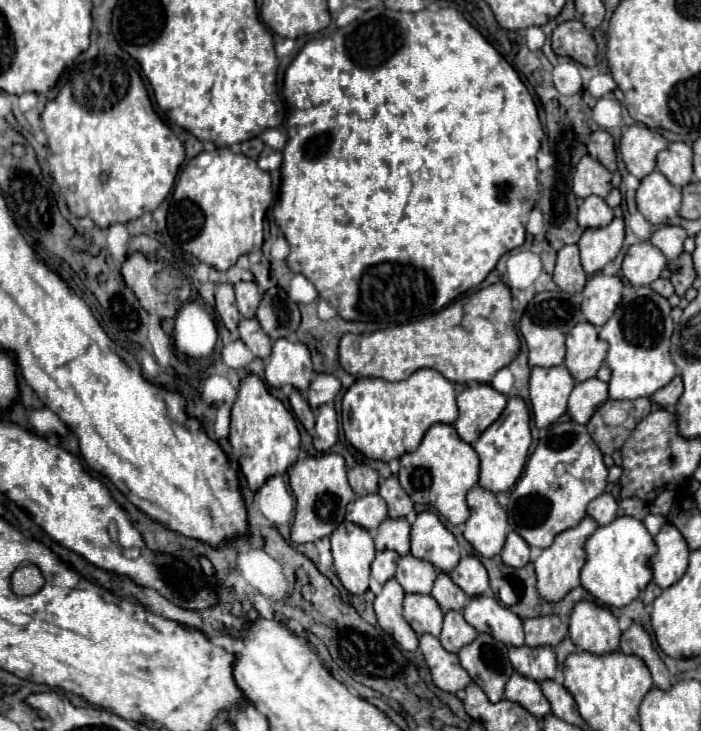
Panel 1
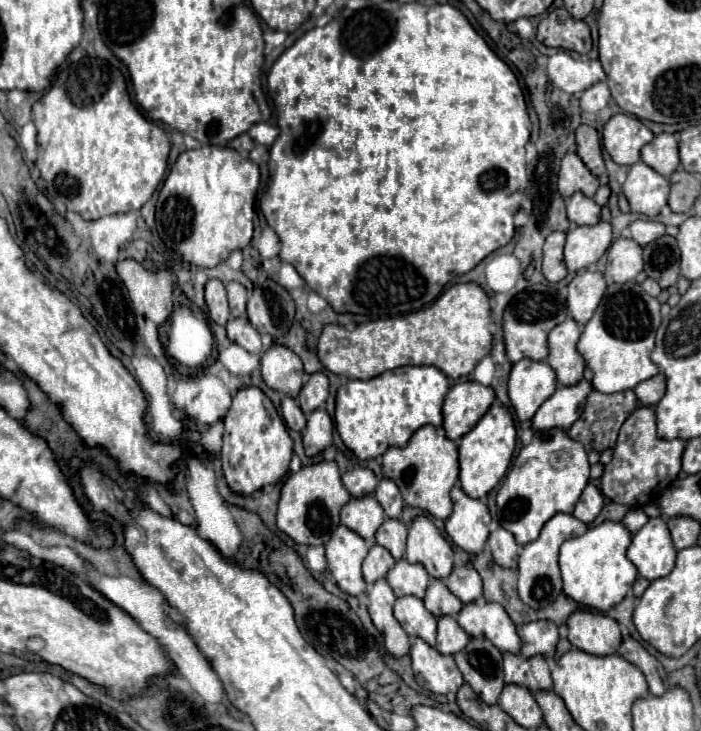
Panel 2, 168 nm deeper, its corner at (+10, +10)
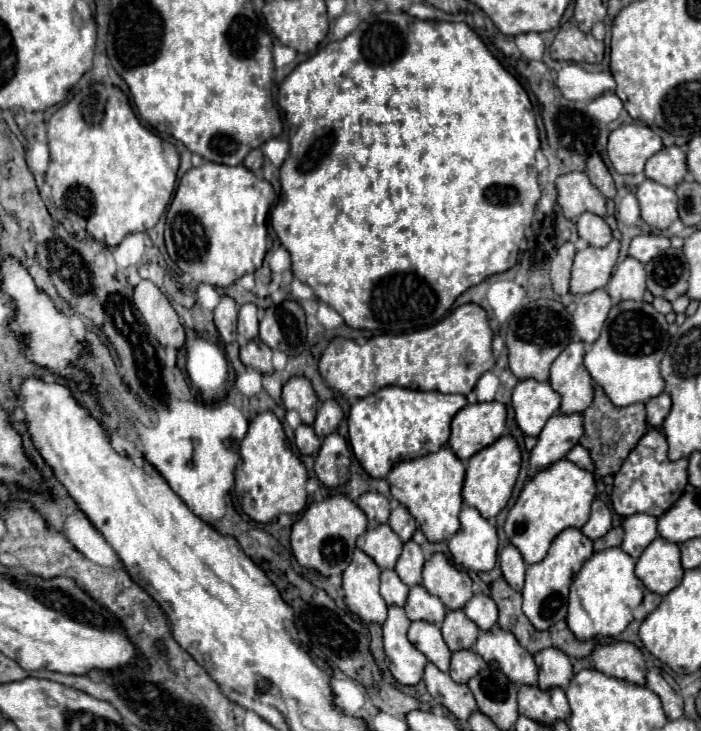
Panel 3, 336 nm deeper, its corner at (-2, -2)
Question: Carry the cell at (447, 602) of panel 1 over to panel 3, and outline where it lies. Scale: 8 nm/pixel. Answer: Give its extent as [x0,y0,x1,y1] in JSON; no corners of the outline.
[440,610,480,652]

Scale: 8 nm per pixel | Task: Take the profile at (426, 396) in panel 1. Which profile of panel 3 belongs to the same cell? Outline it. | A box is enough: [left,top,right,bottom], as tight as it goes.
[348,386,466,478]

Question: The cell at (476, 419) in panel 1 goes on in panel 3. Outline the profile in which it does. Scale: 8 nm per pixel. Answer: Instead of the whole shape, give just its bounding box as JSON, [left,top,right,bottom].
[450,402,506,462]

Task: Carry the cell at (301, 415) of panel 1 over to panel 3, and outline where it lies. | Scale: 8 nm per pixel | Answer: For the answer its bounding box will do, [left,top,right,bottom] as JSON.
[294,424,322,454]

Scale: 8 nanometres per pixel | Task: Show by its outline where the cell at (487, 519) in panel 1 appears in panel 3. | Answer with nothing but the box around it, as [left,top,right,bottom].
[448,506,498,572]

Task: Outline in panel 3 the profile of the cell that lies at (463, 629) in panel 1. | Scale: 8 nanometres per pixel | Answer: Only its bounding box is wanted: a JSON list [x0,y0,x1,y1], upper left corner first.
[450,650,486,684]

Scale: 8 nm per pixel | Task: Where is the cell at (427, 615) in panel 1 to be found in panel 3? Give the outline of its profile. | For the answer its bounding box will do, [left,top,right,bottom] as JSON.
[408,622,450,672]

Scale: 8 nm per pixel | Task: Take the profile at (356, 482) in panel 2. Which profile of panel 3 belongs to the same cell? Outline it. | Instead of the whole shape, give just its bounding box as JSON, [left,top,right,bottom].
[358,492,390,528]

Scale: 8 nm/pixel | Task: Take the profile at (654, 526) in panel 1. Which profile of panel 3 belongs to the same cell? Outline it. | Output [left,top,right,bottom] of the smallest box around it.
[622,514,658,560]

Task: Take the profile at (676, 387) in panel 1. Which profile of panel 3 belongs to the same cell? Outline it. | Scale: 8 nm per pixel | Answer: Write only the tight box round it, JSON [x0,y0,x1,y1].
[646,392,672,428]

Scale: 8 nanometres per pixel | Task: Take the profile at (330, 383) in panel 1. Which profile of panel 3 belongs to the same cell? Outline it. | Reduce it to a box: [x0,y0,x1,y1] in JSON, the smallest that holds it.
[314,400,342,438]

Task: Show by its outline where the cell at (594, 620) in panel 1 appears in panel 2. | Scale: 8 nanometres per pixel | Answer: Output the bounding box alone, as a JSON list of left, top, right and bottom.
[566,610,622,656]

